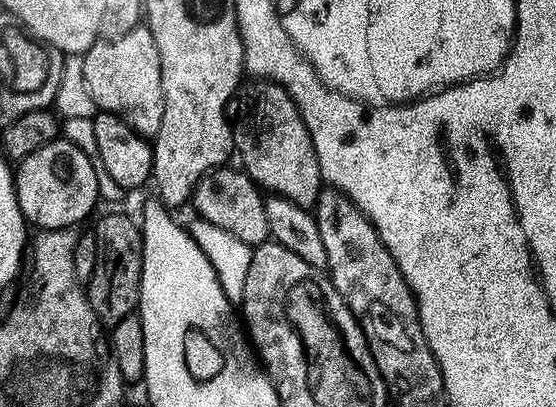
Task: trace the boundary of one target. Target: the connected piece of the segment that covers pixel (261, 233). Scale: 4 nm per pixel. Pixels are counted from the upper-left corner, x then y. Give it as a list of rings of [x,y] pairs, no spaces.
[[[224,166],[216,168],[201,177],[195,188],[193,205],[198,219],[213,222],[213,226],[221,226],[221,230],[229,230],[233,238],[241,238],[251,249],[271,240],[269,221],[265,215],[265,196],[258,184],[247,176],[247,173],[238,167]]]

